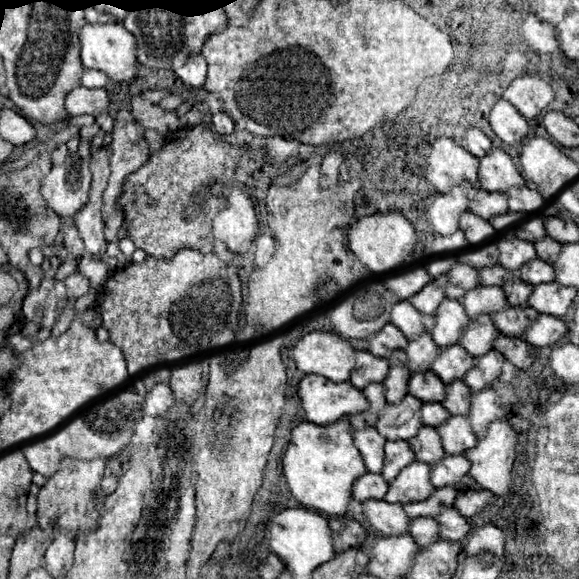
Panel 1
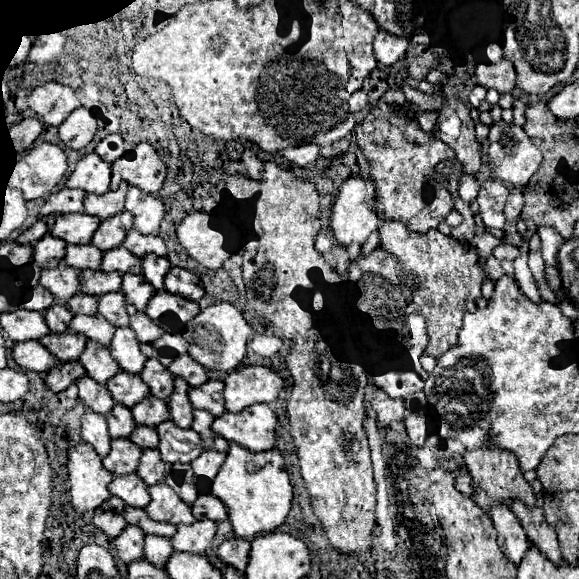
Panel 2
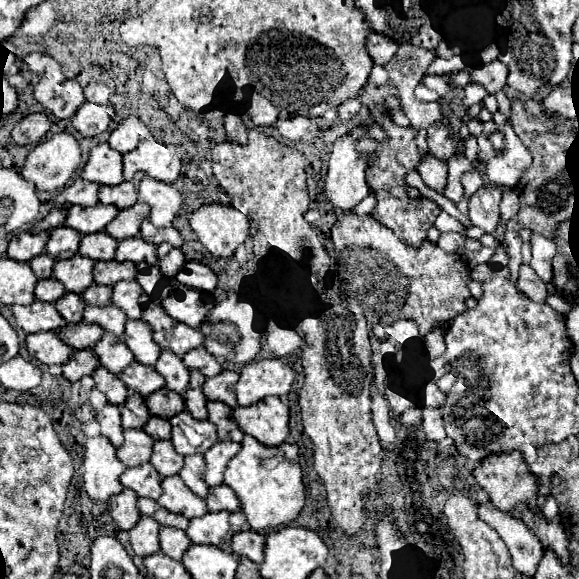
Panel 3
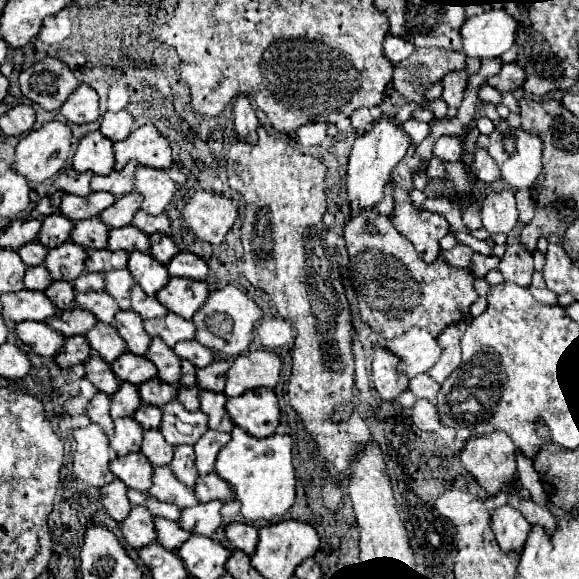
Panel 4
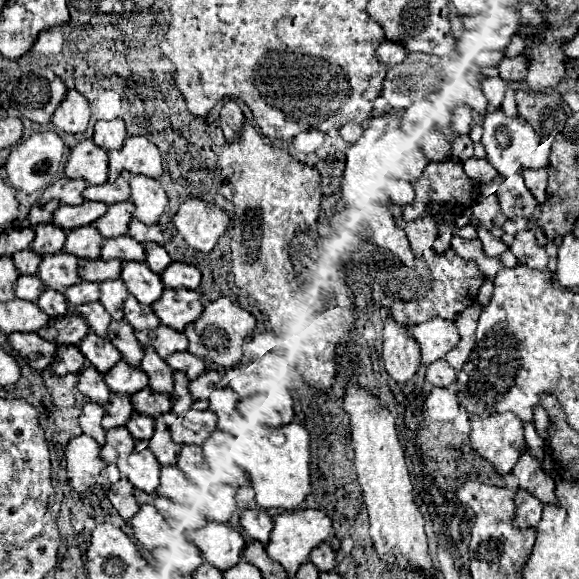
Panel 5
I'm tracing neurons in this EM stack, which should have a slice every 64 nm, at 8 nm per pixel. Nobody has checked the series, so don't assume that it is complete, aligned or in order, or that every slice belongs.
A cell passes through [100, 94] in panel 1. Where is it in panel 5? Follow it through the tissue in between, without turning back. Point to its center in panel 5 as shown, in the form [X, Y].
[511, 68]

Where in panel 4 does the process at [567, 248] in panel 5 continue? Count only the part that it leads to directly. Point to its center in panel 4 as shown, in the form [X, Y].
[562, 275]

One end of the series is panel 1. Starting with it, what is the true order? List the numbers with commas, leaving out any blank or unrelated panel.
1, 2, 3, 4, 5

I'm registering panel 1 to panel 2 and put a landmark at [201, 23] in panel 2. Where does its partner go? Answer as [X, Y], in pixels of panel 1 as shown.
[382, 12]

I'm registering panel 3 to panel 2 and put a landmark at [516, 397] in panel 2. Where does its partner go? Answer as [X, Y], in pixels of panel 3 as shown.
[506, 404]

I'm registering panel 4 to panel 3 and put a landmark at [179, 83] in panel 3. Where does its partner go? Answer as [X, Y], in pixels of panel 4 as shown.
[191, 92]

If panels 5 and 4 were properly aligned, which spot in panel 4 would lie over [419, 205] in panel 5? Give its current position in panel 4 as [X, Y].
[424, 205]

